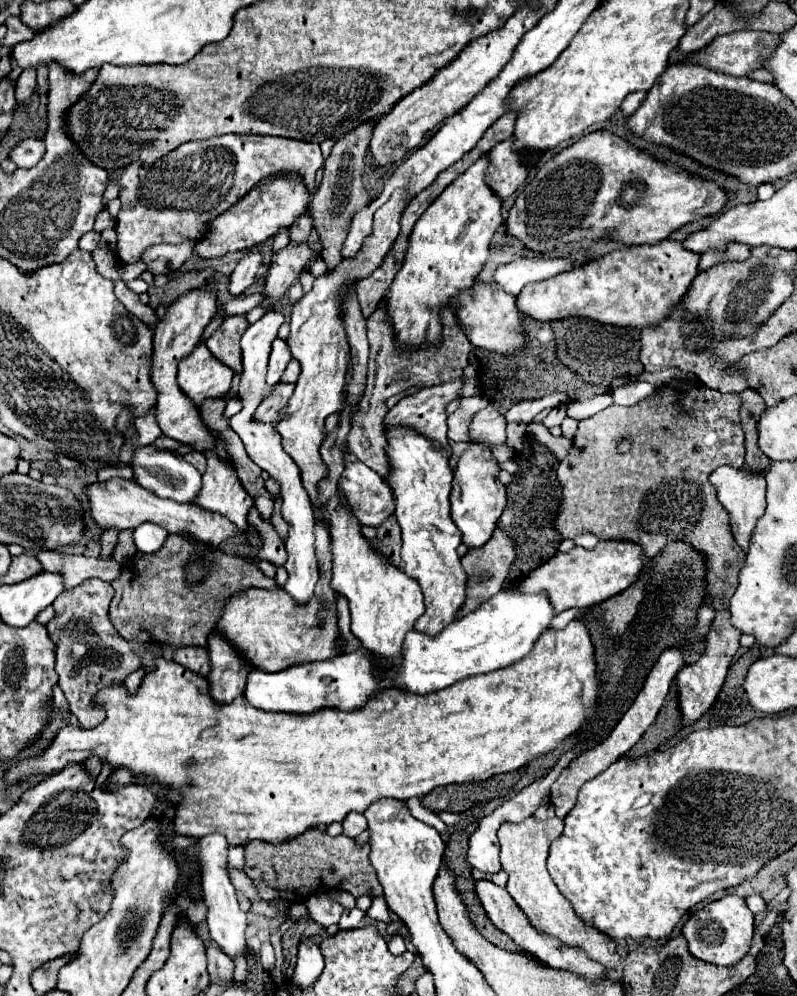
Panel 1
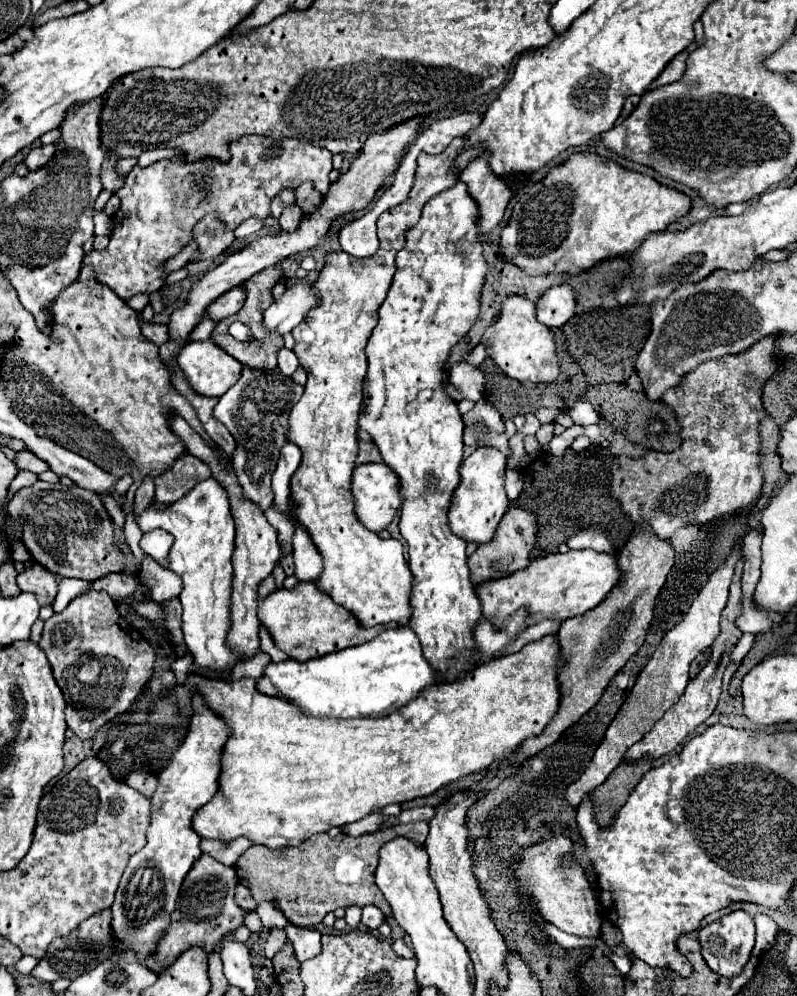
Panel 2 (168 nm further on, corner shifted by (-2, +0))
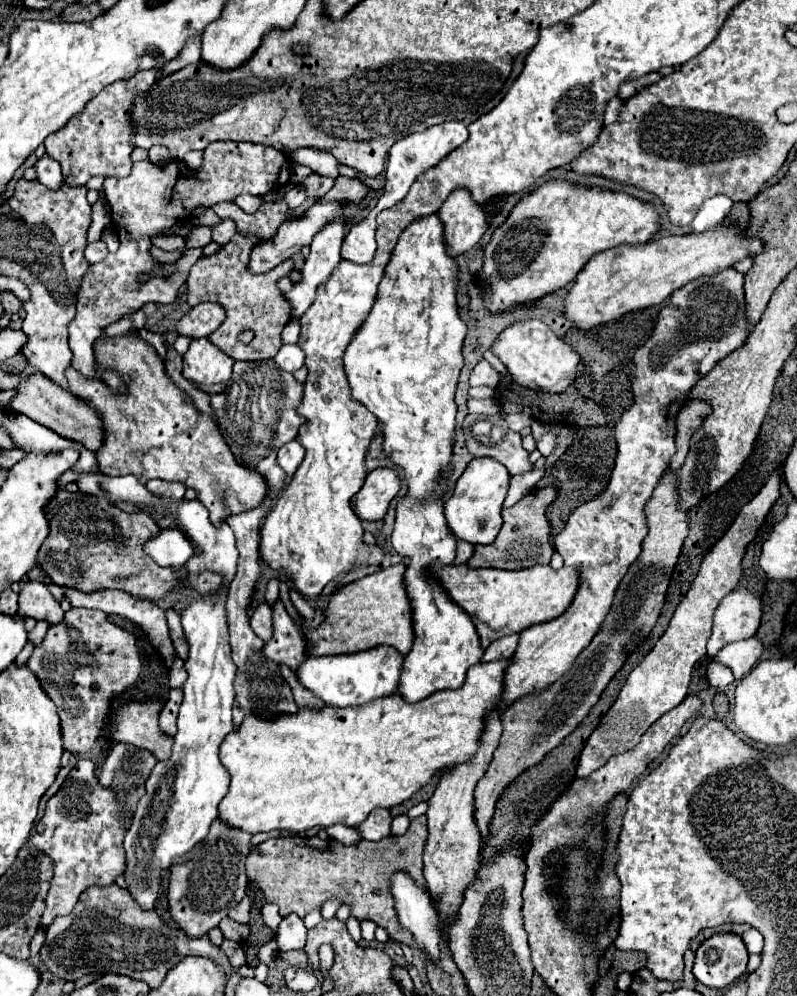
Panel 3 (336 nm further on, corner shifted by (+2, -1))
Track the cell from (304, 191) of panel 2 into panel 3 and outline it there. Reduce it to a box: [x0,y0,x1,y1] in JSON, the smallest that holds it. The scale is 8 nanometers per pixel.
[303,173,333,199]

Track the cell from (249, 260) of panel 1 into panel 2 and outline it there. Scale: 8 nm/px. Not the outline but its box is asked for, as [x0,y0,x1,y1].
[205,286,245,322]

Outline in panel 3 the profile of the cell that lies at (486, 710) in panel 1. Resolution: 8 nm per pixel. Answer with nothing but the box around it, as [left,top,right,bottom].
[219,663,509,835]

